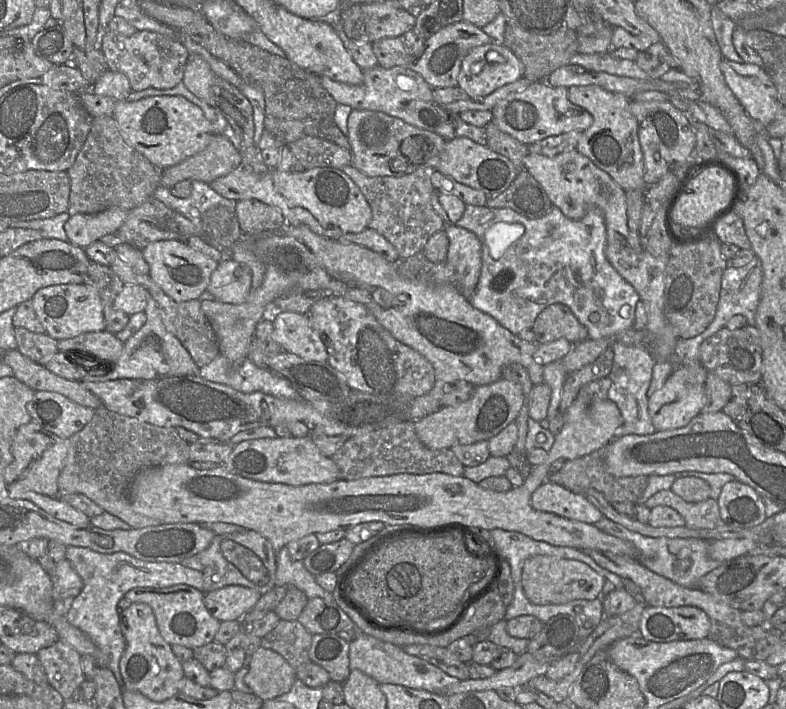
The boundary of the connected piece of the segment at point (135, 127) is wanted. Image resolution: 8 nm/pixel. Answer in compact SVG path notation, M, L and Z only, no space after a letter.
M183 96L116 101L113 118L124 141L158 169L169 168L199 153L216 135L202 110Z

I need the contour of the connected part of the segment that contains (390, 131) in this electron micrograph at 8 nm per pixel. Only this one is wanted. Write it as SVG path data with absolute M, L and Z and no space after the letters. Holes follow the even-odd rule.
M353 109L348 117L347 126L347 138L352 153L351 164L370 177L399 177L420 168L436 169L446 144L446 140L434 132L410 125L399 118L378 111ZM391 159L400 160L403 169L390 169Z

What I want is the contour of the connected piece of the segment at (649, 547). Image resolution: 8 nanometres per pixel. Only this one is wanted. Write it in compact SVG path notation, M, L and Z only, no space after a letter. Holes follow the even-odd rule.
M602 517L598 522L594 523L594 526L604 533L630 542L637 550L638 561L643 566L680 586L698 587L700 579L721 564L721 562L718 562L709 556L709 541L704 539L648 537L633 532L606 517ZM684 558L690 559L691 566L688 571L679 572L676 570L676 563L678 560Z

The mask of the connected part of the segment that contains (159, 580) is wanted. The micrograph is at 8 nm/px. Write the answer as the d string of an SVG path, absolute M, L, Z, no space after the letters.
M67 546L66 559L83 581L80 593L74 597L66 614L67 621L84 632L103 653L102 666L110 669L123 692L123 679L119 661L125 649L125 639L120 629L120 613L117 604L125 593L133 588L163 588L186 584L203 592L201 571L174 562L150 562L125 552L102 554L86 547Z

